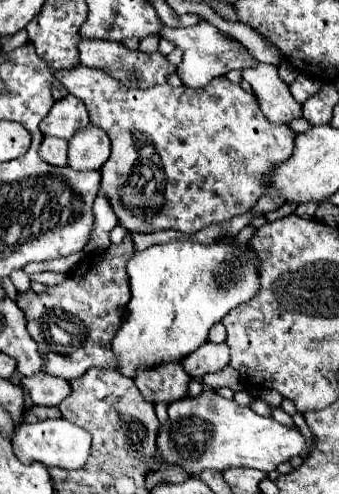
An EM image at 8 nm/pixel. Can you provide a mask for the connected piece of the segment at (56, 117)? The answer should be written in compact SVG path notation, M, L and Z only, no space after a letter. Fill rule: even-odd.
M67 95L51 107L47 117L39 123L43 135L55 135L61 139L71 139L73 133L89 125L89 115L83 101L75 95Z

